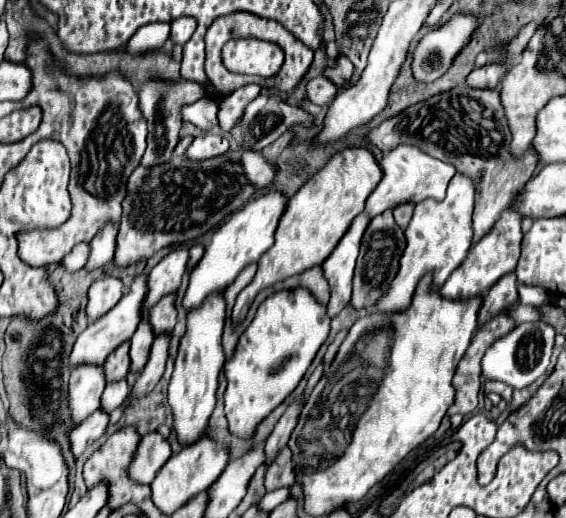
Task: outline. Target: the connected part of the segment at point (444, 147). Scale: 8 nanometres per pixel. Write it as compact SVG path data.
M458 85L446 93L434 95L430 99L426 99L422 105L412 105L408 109L404 109L404 113L384 121L380 127L372 129L368 133L368 141L372 145L376 145L378 149L382 149L384 153L392 151L398 145L416 145L422 151L426 151L428 155L452 163L456 167L458 173L470 177L476 185L476 207L474 207L474 219L472 219L472 229L474 229L474 243L476 245L496 223L496 219L500 219L500 211L504 211L510 201L514 199L514 195L526 185L526 181L532 177L534 169L536 169L536 155L532 153L532 149L528 149L528 153L520 159L514 159L508 151L508 143L510 143L510 131L502 113L502 105L500 105L500 91L498 89L472 89L466 85Z

